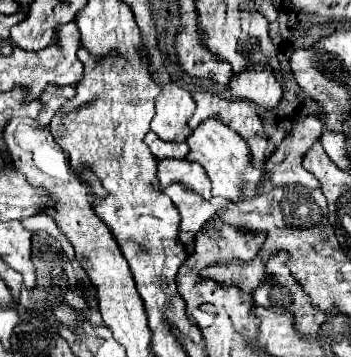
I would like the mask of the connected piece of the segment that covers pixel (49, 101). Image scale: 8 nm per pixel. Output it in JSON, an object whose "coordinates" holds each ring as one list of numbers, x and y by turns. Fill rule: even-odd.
{"coordinates":[[49,87,43,95,41,95,41,101,43,101,43,105,45,105,45,109,41,111,41,115,39,115,39,123,41,125,49,125,49,119,61,109,61,105,65,103,65,101,69,101,71,97,75,95,75,87]]}

